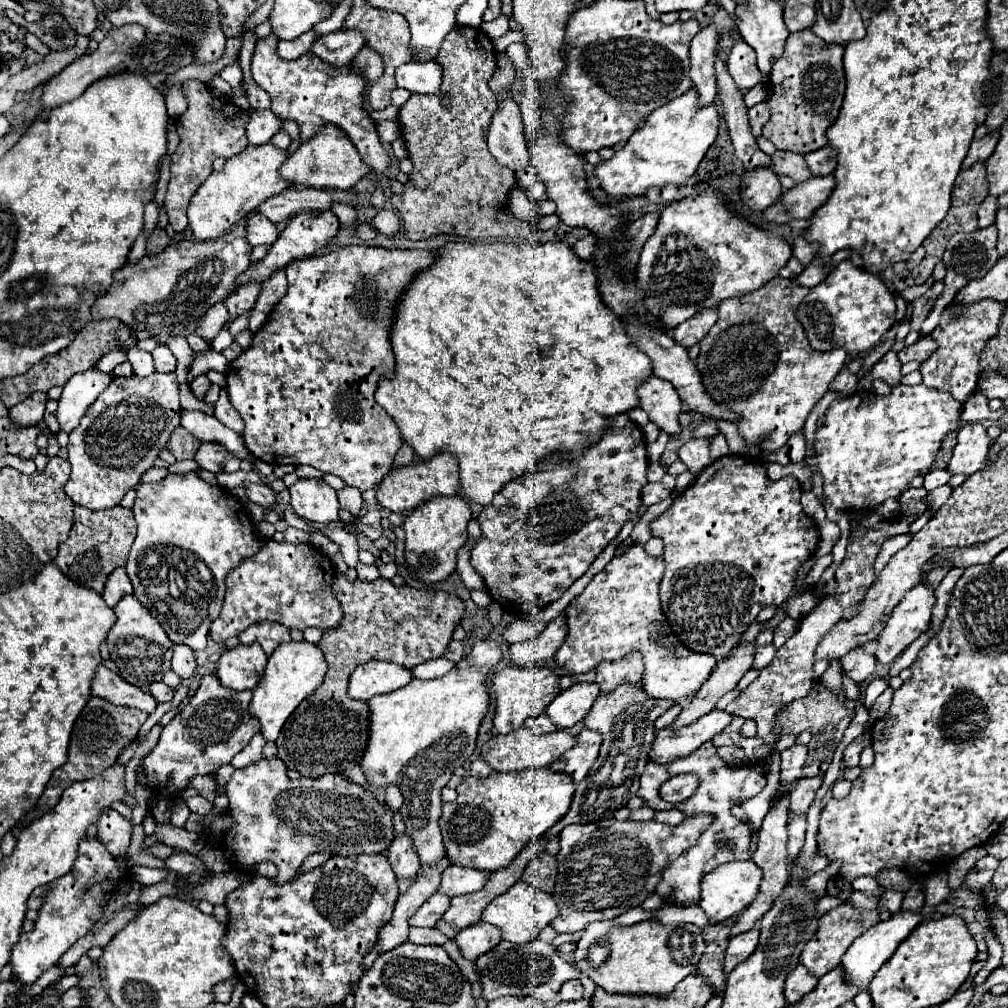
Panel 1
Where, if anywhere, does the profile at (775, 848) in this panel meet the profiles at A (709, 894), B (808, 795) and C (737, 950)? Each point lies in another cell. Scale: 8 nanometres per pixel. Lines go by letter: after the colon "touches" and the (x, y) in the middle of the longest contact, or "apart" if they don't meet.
A: touches (759, 887)
B: touches (788, 803)
C: touches (744, 931)

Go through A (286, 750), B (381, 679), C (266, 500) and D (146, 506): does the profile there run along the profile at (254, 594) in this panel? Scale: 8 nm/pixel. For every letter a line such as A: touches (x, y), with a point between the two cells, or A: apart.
A: touches (339, 603)
B: apart
C: apart
D: touches (225, 587)

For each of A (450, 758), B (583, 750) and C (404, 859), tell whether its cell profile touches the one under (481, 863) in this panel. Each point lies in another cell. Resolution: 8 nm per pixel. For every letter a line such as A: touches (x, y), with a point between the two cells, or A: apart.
A: touches (440, 830)
B: touches (564, 774)
C: apart

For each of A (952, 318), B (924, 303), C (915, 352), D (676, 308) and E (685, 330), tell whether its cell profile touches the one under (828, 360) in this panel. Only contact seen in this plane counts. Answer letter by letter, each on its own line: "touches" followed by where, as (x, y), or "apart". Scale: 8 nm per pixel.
A: apart
B: apart
C: apart
D: touches (749, 292)
E: touches (711, 326)

